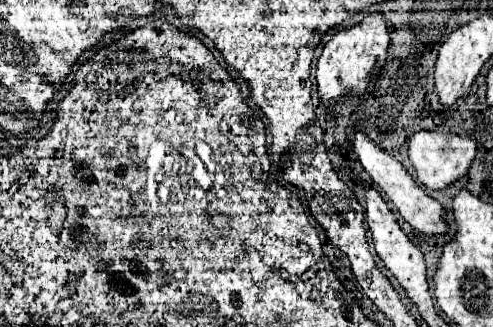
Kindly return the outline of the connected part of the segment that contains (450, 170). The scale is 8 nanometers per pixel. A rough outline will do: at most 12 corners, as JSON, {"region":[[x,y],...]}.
{"region":[[418,130],[408,158],[420,184],[442,190],[476,154],[472,138]]}

